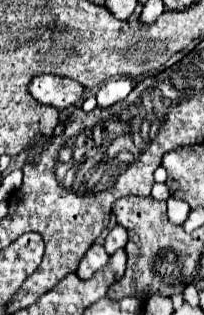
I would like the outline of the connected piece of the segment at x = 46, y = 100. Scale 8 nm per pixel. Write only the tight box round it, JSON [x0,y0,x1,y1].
[27,73,83,109]

